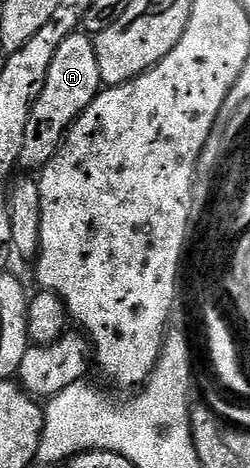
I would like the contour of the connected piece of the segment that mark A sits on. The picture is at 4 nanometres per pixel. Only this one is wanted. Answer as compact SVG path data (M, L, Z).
M83 31L74 32L62 39L62 43L58 43L58 51L54 51L50 69L46 71L46 83L32 105L19 164L28 168L25 169L28 171L39 170L45 165L55 155L66 130L80 117L80 112L96 98L101 88L95 40Z

